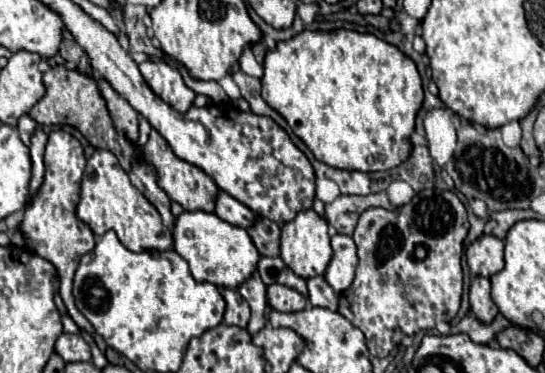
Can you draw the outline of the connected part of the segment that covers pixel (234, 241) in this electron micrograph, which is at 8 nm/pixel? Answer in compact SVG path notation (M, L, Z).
M188 211L176 219L174 249L188 261L196 281L208 281L230 289L242 285L256 271L260 259L260 253L244 227L230 225L214 213L204 211Z

